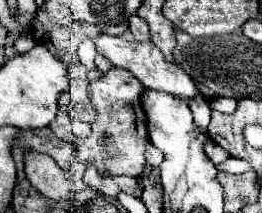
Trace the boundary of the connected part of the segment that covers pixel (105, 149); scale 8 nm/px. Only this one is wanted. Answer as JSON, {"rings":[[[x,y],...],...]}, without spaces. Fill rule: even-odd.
{"rings":[[[110,70],[100,80],[94,80],[92,86],[92,106],[96,110],[96,118],[92,122],[92,136],[78,138],[72,134],[72,128],[68,126],[68,92],[62,92],[58,98],[58,114],[54,122],[50,124],[50,130],[56,138],[74,144],[74,164],[72,168],[78,168],[78,172],[84,172],[88,162],[94,162],[98,172],[104,176],[140,176],[146,158],[144,158],[144,146],[148,142],[146,132],[146,116],[140,108],[140,94],[146,88],[128,72],[128,70]]]}

